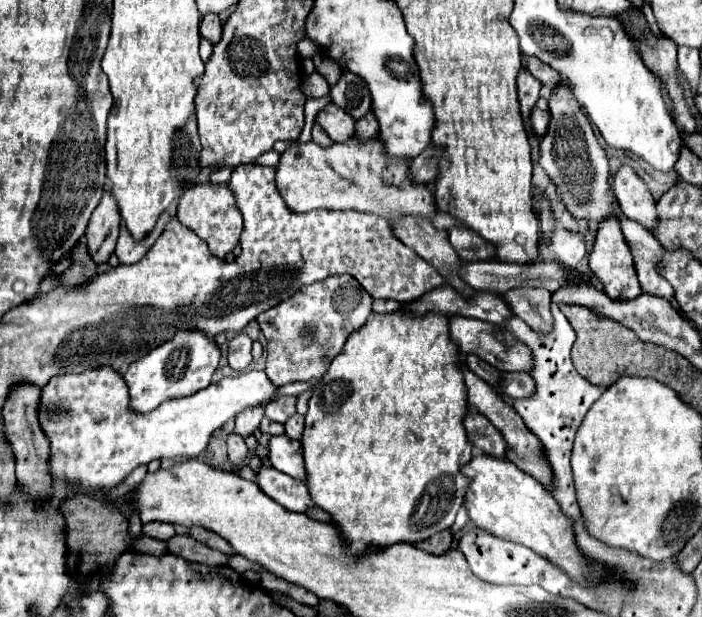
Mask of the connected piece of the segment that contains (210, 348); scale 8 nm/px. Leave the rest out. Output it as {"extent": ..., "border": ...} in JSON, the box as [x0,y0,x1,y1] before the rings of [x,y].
{"extent":[124,331,220,413],"border":[[[176,331],[176,335],[148,351],[142,359],[132,363],[124,373],[130,389],[130,407],[136,413],[156,409],[162,401],[172,397],[186,397],[210,385],[220,363],[220,347],[204,335],[204,331]]]}

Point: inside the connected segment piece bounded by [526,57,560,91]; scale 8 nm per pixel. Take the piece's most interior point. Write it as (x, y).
(548, 78)

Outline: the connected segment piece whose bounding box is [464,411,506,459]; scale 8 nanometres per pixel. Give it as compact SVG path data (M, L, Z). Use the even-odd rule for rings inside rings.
M472 411L468 413L468 417L464 419L464 427L468 431L468 439L472 441L474 447L482 449L484 453L498 457L498 459L506 459L506 447L504 447L504 437L500 435L500 431L496 431L496 427L492 427L492 423Z

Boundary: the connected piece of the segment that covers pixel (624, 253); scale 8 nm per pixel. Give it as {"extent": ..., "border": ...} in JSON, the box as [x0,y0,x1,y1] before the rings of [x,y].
{"extent":[588,219,642,301],"border":[[[604,219],[604,223],[598,227],[596,243],[594,243],[594,249],[592,249],[588,261],[590,261],[592,273],[604,283],[604,291],[612,299],[626,301],[626,299],[634,299],[642,293],[640,283],[638,283],[638,275],[634,269],[632,251],[628,251],[628,243],[624,243],[624,235],[622,235],[620,223],[616,223],[616,219]]]}

